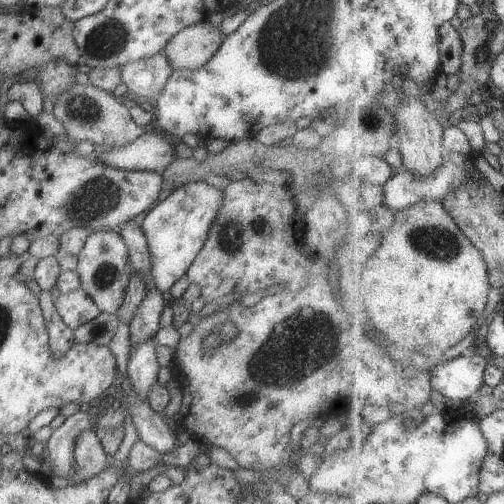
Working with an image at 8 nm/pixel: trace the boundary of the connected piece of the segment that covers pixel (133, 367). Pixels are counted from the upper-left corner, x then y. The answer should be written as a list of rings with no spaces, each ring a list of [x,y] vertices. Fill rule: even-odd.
[[[153,339],[139,344],[130,351],[127,376],[138,396],[147,399],[150,389],[158,383],[159,362]]]

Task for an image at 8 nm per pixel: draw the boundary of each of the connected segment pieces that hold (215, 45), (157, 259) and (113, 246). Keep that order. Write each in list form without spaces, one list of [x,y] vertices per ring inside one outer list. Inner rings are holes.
[[[208,20],[183,28],[175,34],[164,47],[163,53],[169,60],[169,65],[174,69],[196,70],[200,68],[220,48],[222,38],[225,38],[221,29],[215,28]]]
[[[192,181],[172,190],[164,201],[158,201],[158,204],[148,212],[141,227],[149,246],[155,285],[160,292],[168,291],[186,274],[208,238],[210,227],[218,216],[223,198],[223,190],[205,181]]]
[[[118,230],[92,231],[78,254],[76,271],[82,290],[92,297],[101,312],[116,313],[122,306],[130,277],[133,275],[127,242],[124,242]]]

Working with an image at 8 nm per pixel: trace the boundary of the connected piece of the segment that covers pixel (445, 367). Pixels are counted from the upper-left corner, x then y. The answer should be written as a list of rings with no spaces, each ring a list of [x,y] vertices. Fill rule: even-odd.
[[[469,352],[451,361],[440,361],[431,370],[433,387],[453,403],[474,399],[484,386],[488,359]]]

